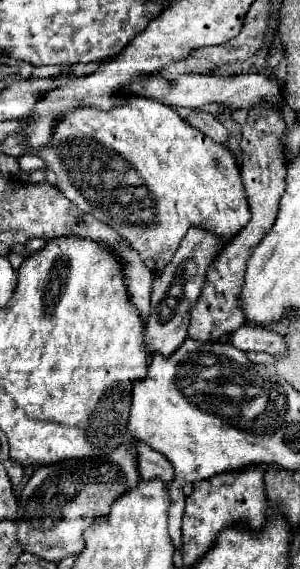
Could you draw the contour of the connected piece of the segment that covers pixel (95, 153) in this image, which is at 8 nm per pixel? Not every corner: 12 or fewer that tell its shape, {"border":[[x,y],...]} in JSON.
{"border":[[164,103],[74,109],[36,155],[154,273],[250,221],[240,169]]}

